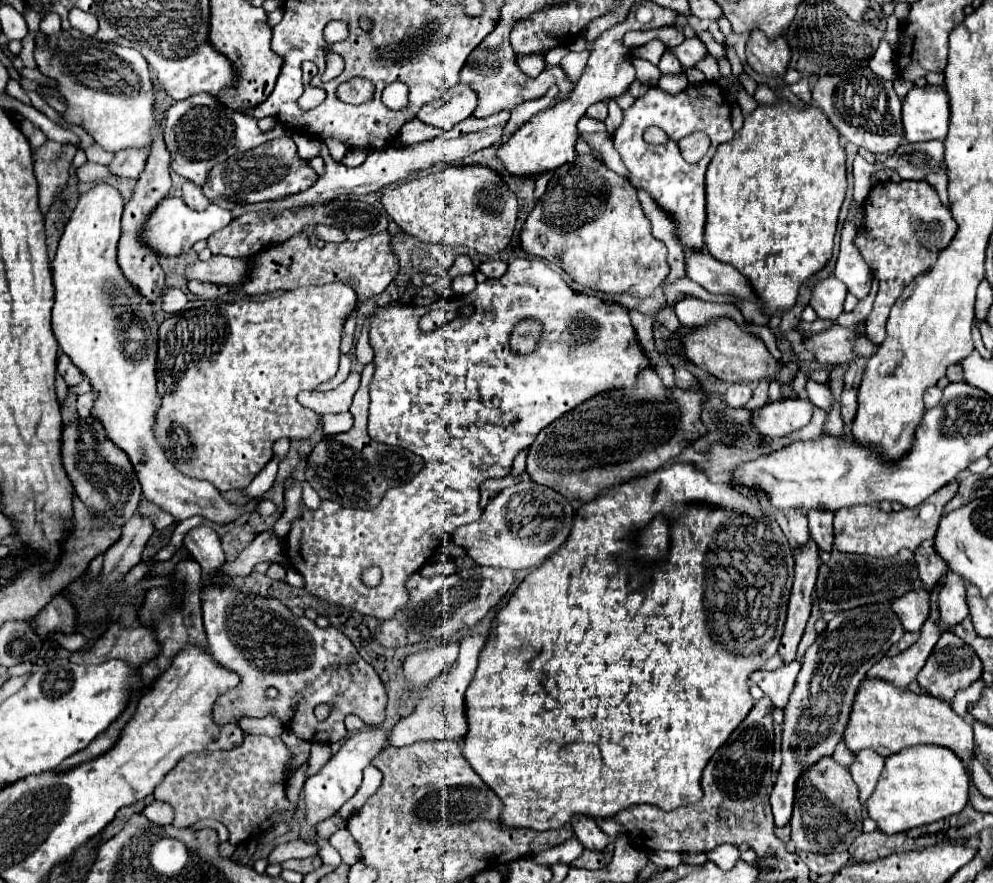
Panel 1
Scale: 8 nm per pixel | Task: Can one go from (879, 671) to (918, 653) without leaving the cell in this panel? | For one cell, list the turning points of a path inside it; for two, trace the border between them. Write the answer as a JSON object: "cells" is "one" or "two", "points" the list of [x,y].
{"cells":"one","points":[[888,674],[902,671]]}

